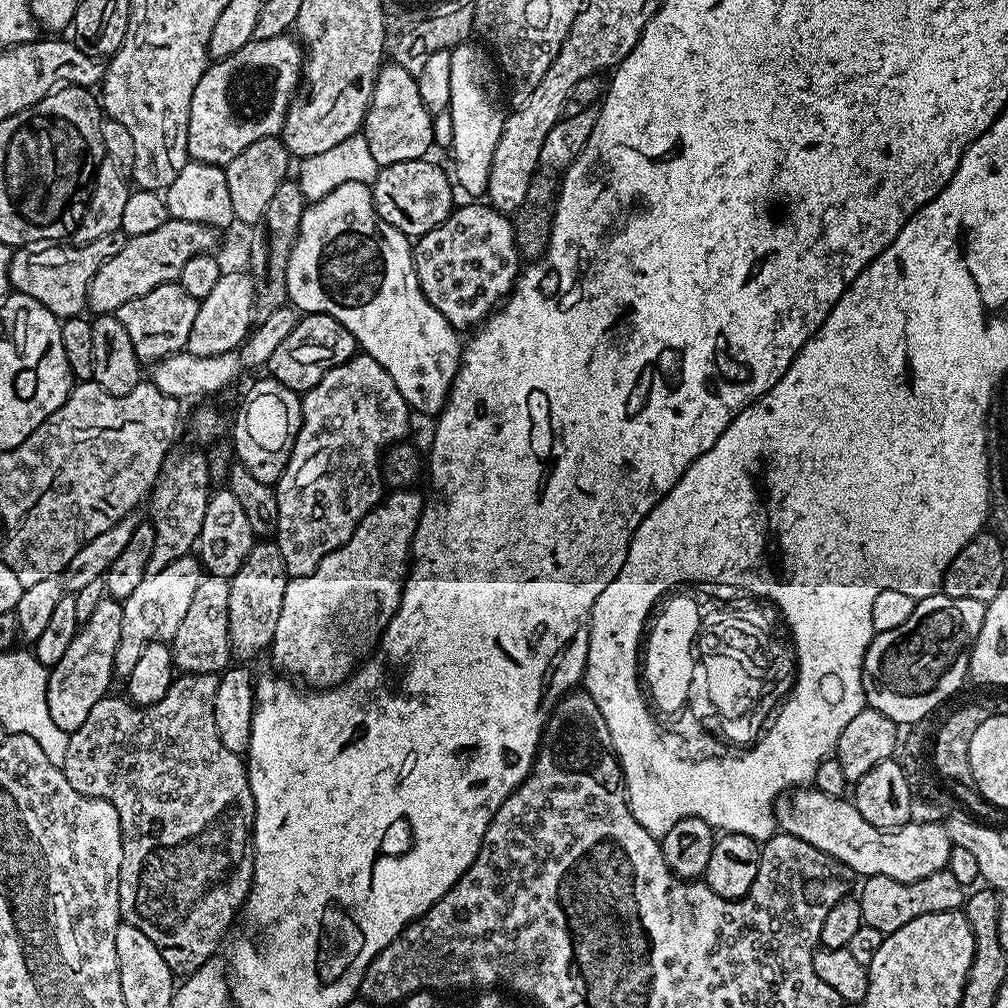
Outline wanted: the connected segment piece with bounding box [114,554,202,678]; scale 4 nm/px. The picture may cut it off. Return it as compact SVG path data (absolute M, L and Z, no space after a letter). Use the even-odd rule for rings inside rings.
M189 554L170 562L170 566L162 566L162 570L149 572L142 578L134 594L122 601L122 635L118 637L118 650L114 650L117 677L126 678L130 670L134 670L138 658L142 658L142 650L146 650L148 644L171 641L182 618L186 618L186 610L190 610L194 590L198 590L201 578L202 565L195 555Z

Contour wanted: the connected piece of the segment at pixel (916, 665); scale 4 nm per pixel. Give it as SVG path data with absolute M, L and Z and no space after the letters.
M943 594L916 601L914 614L895 630L875 633L864 655L862 686L867 707L886 714L898 726L921 723L943 700L948 700L969 679L968 667L986 605L974 598L950 598Z

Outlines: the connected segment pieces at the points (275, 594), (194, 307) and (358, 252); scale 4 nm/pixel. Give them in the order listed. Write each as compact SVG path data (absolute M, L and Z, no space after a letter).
M275 539L253 543L242 566L228 580L230 586L230 646L233 657L240 662L252 662L260 651L271 649L278 614L282 614L282 598L290 577L282 562L282 550Z
M173 282L150 290L150 294L130 298L130 302L122 302L114 315L118 322L122 322L122 326L126 326L126 334L130 334L130 343L134 345L137 358L151 366L157 360L187 349L190 326L194 326L194 318L198 318L199 309L200 301L186 294L180 283Z
M342 182L342 186L338 186L338 190L330 190L330 194L326 194L321 200L311 201L305 207L302 222L298 226L298 238L294 242L294 250L290 250L290 262L286 266L286 286L291 307L304 314L321 312L342 322L342 326L346 326L346 330L350 330L350 334L354 334L363 355L374 358L374 362L378 362L378 366L382 366L382 370L386 370L386 374L390 374L390 378L394 378L394 386L398 386L398 394L402 394L402 398L406 398L409 409L413 413L421 412L424 416L435 418L444 409L444 404L448 401L448 392L452 389L452 382L456 377L456 371L460 369L462 339L460 340L461 333L452 328L450 322L446 322L446 318L442 318L442 314L438 314L438 310L434 310L434 306L430 306L426 294L422 294L416 267L412 261L412 249L413 245L410 243L409 237L403 236L394 225L380 217L374 206L372 189L369 185L362 182Z

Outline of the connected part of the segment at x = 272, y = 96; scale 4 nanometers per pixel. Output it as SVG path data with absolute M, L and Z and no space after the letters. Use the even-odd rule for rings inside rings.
M288 34L265 40L253 39L242 46L242 50L230 54L230 58L209 63L202 78L198 78L198 86L194 86L194 94L190 98L189 157L198 163L226 166L234 158L238 158L238 154L242 154L242 150L246 150L250 142L258 142L258 138L267 136L279 136L301 79L302 48Z

